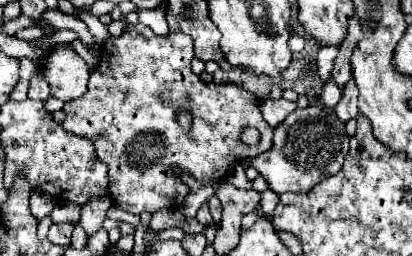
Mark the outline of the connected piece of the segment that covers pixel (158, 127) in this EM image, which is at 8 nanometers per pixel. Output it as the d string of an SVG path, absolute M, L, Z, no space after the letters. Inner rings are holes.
M137 22L129 24L129 28L121 36L111 36L109 40L105 40L99 52L101 60L91 72L87 92L77 100L65 102L63 106L63 112L67 114L63 130L85 136L95 144L97 158L101 158L109 166L109 190L113 190L117 206L121 210L127 210L131 214L153 214L161 208L181 206L189 192L189 186L181 182L173 168L177 168L181 174L191 174L199 182L217 182L227 176L229 168L235 162L269 150L273 128L267 126L267 122L263 120L255 94L237 84L205 84L197 74L193 74L193 40L187 34L171 32L165 36L157 36L151 28ZM179 108L185 108L193 114L191 132L183 132L175 122L175 112ZM247 126L259 128L259 144L247 146L241 142L241 132Z

